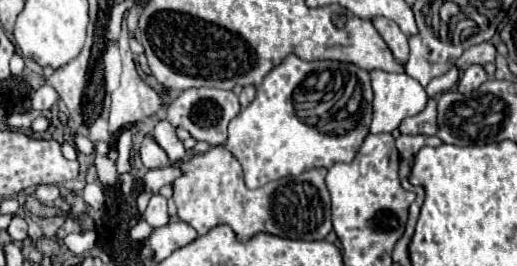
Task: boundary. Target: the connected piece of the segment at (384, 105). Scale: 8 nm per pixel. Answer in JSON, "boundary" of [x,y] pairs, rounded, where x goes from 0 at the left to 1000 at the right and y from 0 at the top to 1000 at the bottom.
{"boundary":[[[718,267],[718,320],[725,342],[718,500],[756,500],[783,440],[814,425],[830,380],[818,320],[787,274]]]}

